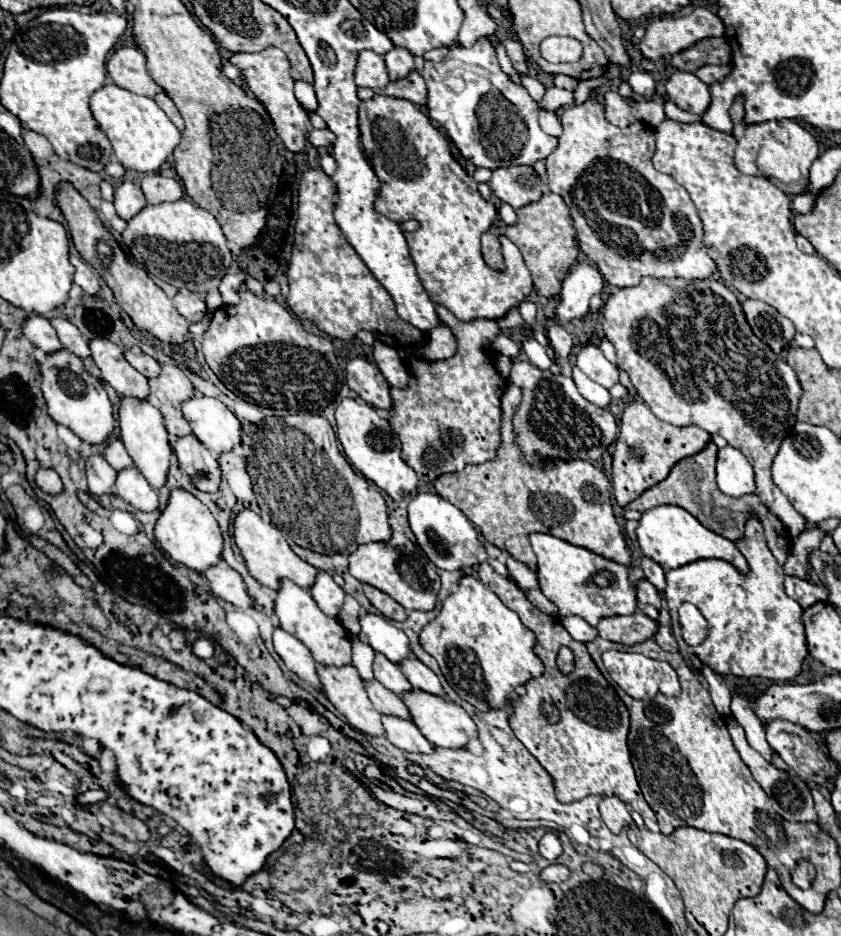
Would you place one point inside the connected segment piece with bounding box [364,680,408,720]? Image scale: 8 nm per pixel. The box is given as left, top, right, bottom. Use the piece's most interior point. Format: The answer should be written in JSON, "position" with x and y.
{"position":[384,701]}

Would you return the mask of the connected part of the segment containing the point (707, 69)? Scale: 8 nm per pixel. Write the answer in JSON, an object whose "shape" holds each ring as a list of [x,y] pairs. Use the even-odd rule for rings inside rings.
{"shape":[[[702,66],[702,68],[696,70],[696,76],[704,84],[712,84],[714,80],[720,80],[724,76],[724,68],[722,66]]]}

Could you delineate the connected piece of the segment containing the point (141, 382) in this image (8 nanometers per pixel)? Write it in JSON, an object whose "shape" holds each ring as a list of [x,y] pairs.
{"shape":[[[88,340],[92,358],[100,368],[100,378],[108,382],[116,394],[144,400],[148,396],[148,378],[134,370],[122,356],[122,348],[110,340]]]}

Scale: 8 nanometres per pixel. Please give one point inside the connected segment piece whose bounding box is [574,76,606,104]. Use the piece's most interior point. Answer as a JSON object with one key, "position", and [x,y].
{"position":[583,90]}

